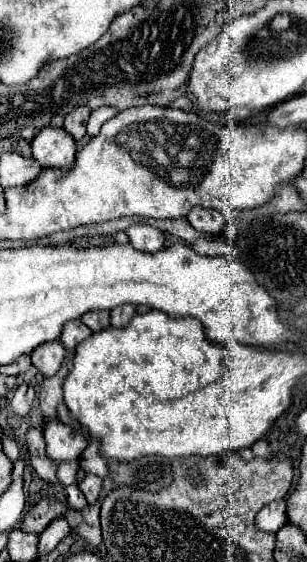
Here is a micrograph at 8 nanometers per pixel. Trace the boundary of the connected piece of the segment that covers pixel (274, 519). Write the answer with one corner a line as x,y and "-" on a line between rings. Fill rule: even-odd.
277,499
277,501
273,501
271,505
263,507
263,509
259,511
259,517
257,517
255,521
257,521
257,525
259,525
263,531
277,533
277,531
287,523
285,499

